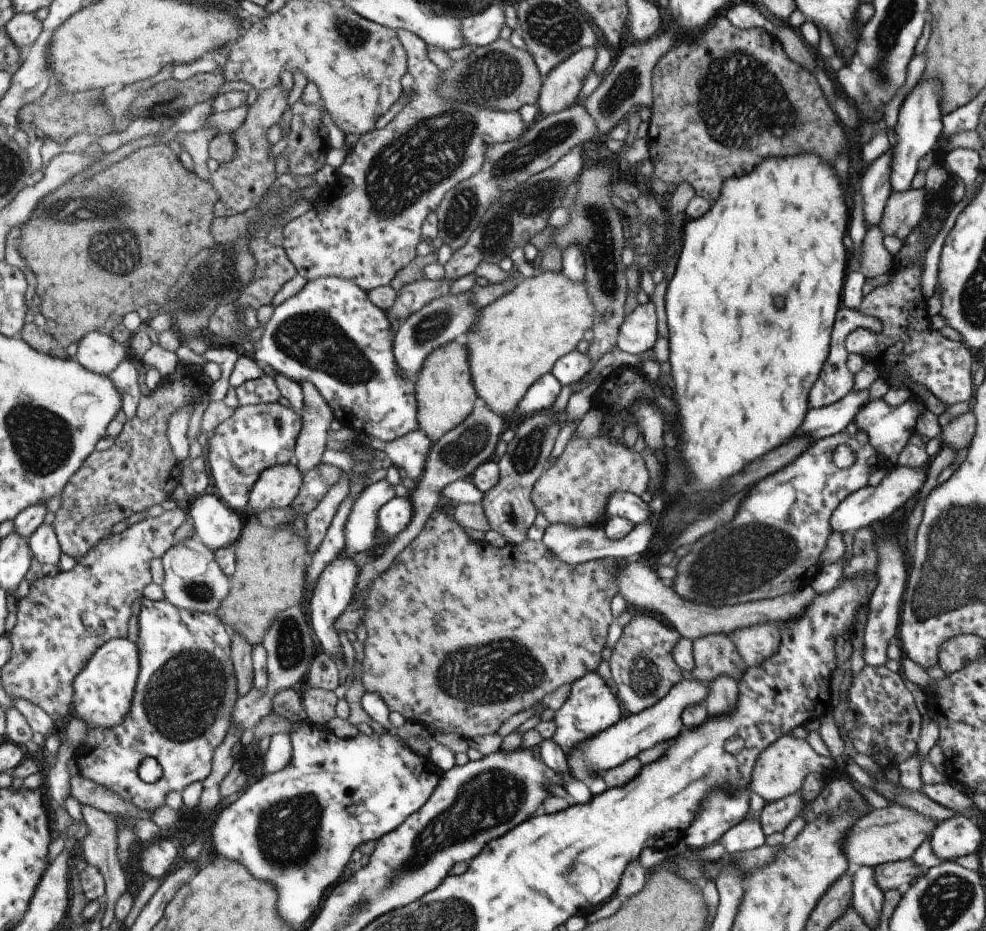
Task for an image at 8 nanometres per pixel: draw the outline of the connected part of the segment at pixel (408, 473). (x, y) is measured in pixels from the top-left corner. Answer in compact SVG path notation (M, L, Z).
M415 429L399 440L384 443L367 436L360 436L358 442L367 444L371 449L381 450L401 473L401 476L418 480L423 472L430 440L421 429Z

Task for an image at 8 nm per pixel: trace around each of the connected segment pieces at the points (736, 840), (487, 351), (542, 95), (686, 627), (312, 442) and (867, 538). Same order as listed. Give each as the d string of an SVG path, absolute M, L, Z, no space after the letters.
M748 792L748 812L741 822L726 830L719 843L725 853L750 851L764 843L759 814L766 802L756 792Z
M537 271L530 278L522 278L517 286L501 298L478 310L474 326L466 333L470 377L477 398L500 416L509 414L523 393L541 375L549 373L553 363L568 352L583 338L583 332L592 328L597 316L594 304L588 295L586 282L569 280L559 271Z
M594 47L580 48L541 79L536 99L539 107L537 118L561 112L578 102L576 94L581 90L595 59Z
M630 556L618 560L618 570L616 571L616 581L618 582L618 593L623 595L627 601L629 611L645 612L649 614L659 614L660 620L673 627L683 638L695 640L707 635L728 635L739 628L739 626L749 626L749 624L761 624L761 622L783 622L799 616L805 606L811 602L815 596L809 585L781 596L773 600L761 600L761 602L749 602L749 604L739 604L739 606L715 607L703 606L703 604L689 604L656 575L653 564L641 556Z
M300 380L304 390L305 408L300 415L304 420L302 434L295 447L295 463L303 474L321 464L323 452L327 450L334 410L311 381Z
M860 528L852 531L851 558L847 566L842 570L841 579L858 575L865 571L871 571L874 575L876 569L876 549L872 544L872 534L875 533L869 528Z

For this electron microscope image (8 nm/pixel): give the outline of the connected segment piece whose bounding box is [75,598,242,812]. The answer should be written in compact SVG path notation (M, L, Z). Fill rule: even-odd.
M143 598L142 607L138 616L139 622L139 638L137 640L140 653L142 654L142 671L139 673L138 686L136 695L134 696L134 706L128 719L119 727L113 729L97 729L92 725L87 726L88 732L85 737L85 754L81 758L75 758L78 763L79 774L83 777L112 790L120 795L124 800L131 802L141 810L153 812L156 808L165 804L165 796L169 791L183 792L189 784L202 781L211 774L211 766L213 766L213 752L217 750L217 746L225 740L227 730L231 728L231 723L234 722L235 705L238 703L238 698L242 693L238 690L238 678L234 669L233 656L233 635L226 628L224 620L217 613L204 613L203 611L194 611L184 608L179 608L176 604L167 600L153 601ZM150 756L157 760L163 770L161 778L155 783L147 783L141 780L139 776L139 766L141 762Z

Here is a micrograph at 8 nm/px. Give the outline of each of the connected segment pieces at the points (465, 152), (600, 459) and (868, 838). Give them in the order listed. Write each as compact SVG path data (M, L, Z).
M404 28L395 29L395 37L403 46L406 52L406 72L412 77L412 82L415 84L415 91L413 96L407 104L403 105L401 110L397 112L392 120L389 121L383 128L372 130L371 132L362 135L353 147L346 150L346 155L343 164L337 169L336 181L329 186L325 186L315 205L308 211L303 212L300 217L293 219L283 230L283 247L287 251L289 258L293 264L298 268L299 275L304 277L307 281L314 281L322 279L323 277L337 277L351 281L358 285L366 293L372 288L388 285L389 281L399 272L404 266L407 266L415 255L415 246L422 239L420 234L421 223L429 212L435 212L442 196L450 188L466 180L472 174L475 174L484 162L484 152L486 146L493 143L509 142L518 138L525 128L525 123L521 121L517 111L494 111L491 109L475 106L471 102L466 104L455 104L455 102L444 102L437 97L437 87L440 81L440 70L427 58L426 44L416 37L412 32Z
M599 432L588 439L576 439L571 436L561 454L551 466L533 483L530 499L536 510L540 510L547 523L573 525L574 531L582 534L582 526L602 524L605 521L604 510L608 496L615 491L627 491L640 497L647 492L647 470L642 458L630 448L608 439L607 433Z
M890 804L882 809L871 812L855 819L842 838L840 851L850 867L874 867L881 863L904 861L911 858L919 846L937 824L936 821L912 811L910 808Z

